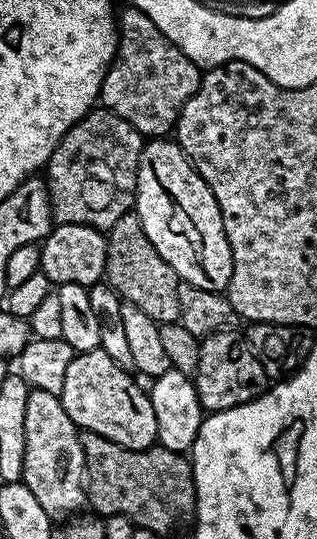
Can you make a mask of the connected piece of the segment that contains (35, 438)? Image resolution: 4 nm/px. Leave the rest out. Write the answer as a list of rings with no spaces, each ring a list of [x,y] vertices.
[[[29,390],[26,401],[26,453],[22,481],[38,497],[38,505],[53,517],[71,516],[86,503],[86,468],[81,432],[62,409],[59,395]]]

